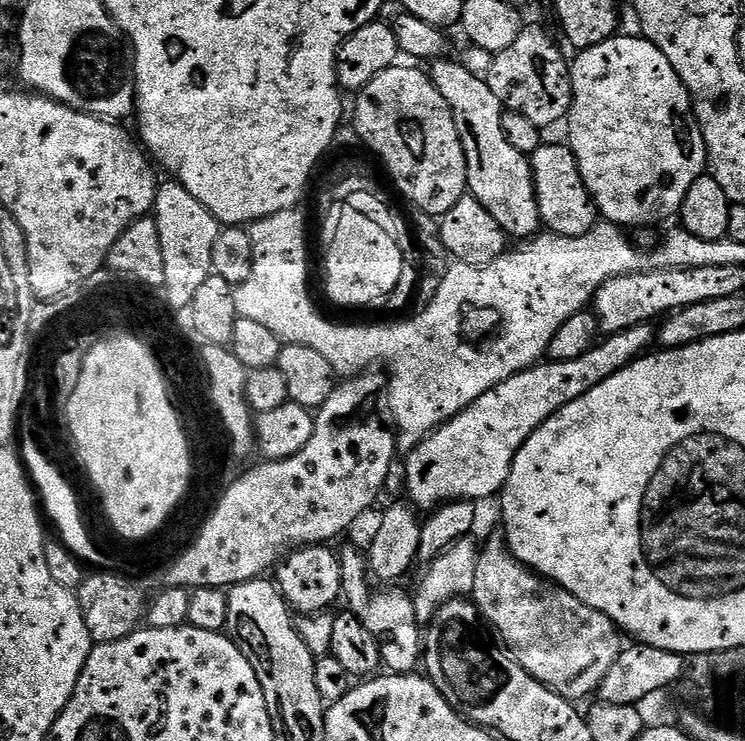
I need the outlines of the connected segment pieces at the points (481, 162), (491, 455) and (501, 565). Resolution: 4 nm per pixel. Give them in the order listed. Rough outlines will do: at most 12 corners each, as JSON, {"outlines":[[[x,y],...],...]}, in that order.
{"outlines":[[[430,75],[462,138],[468,192],[509,237],[542,221],[529,157],[483,75]],[[605,335],[486,390],[407,453],[424,514],[503,489],[526,438],[654,344]],[[483,545],[471,599],[535,680],[580,702],[615,622]]]}

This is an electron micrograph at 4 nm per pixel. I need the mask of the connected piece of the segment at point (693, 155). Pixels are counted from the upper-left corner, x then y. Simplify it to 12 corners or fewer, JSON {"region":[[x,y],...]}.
{"region":[[643,35],[575,53],[566,143],[607,223],[705,175],[688,87]]}

